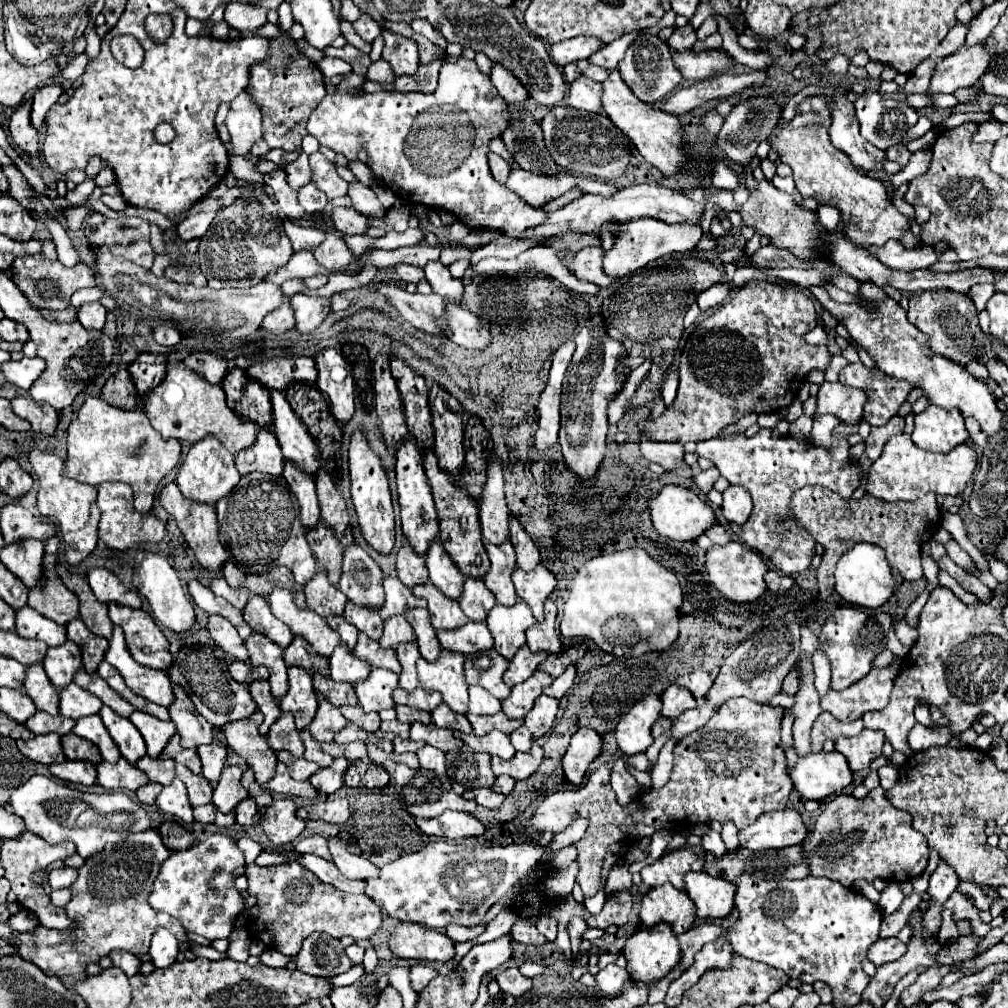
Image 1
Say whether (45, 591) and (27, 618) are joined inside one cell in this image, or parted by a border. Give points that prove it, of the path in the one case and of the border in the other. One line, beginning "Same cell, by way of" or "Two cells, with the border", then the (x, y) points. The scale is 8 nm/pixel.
Two cells, with the border (28, 604), (29, 607), (38, 611), (47, 619), (66, 626)

